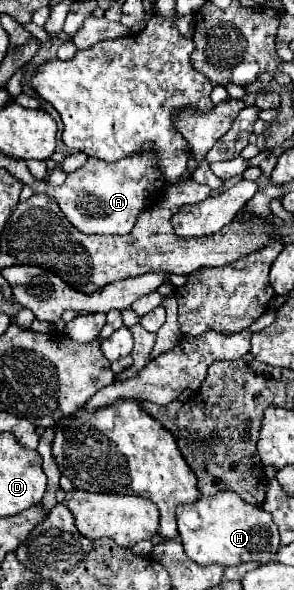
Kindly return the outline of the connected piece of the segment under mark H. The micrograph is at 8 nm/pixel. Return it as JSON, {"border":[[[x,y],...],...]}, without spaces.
{"border":[[[220,491],[212,497],[200,495],[194,503],[176,507],[178,533],[184,545],[184,553],[198,565],[220,563],[224,567],[258,561],[262,565],[272,563],[278,551],[278,527],[270,513],[260,507],[248,505],[234,491]]]}

